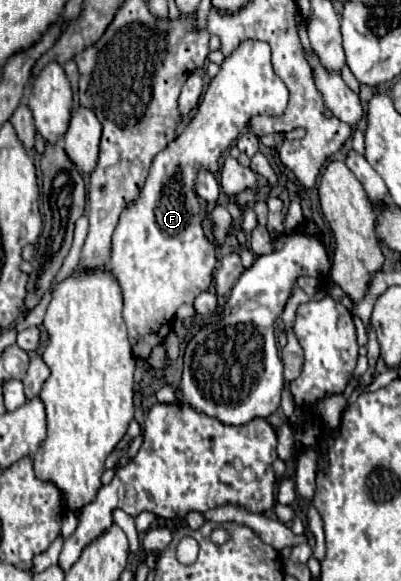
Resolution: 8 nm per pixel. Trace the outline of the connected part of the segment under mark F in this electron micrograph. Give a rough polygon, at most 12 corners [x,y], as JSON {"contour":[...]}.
{"contour":[[269,44],[225,58],[189,126],[155,156],[113,234],[133,356],[213,282],[197,216],[255,114],[289,92]]}

